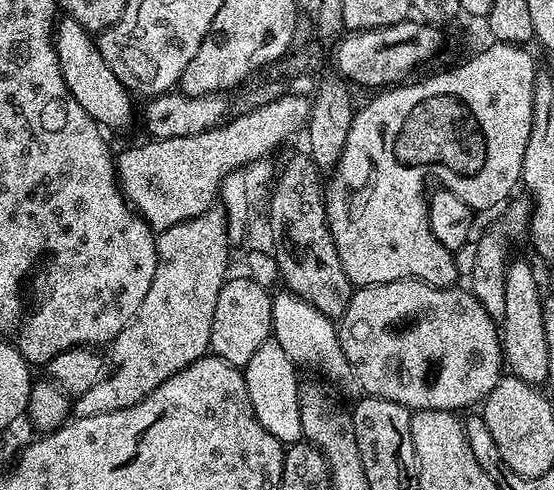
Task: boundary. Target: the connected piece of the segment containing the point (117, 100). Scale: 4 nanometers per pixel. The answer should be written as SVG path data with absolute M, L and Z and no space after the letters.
M63 17L55 24L55 52L61 65L61 73L65 77L65 85L73 93L77 105L89 113L96 123L104 128L127 127L131 123L132 92L124 87L123 82L105 65L105 57L101 57L99 44L92 32L78 23L76 19Z

